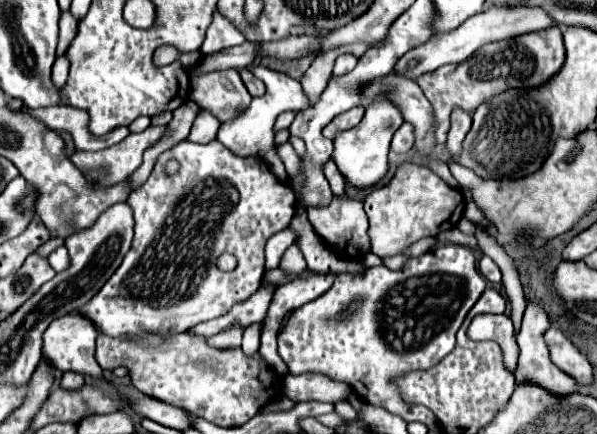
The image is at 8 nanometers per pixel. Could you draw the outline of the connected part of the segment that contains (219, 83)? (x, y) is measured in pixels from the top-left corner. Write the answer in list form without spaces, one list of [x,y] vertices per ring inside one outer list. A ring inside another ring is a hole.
[[[234,69],[210,73],[210,77],[202,77],[202,81],[192,81],[190,99],[212,111],[220,121],[236,117],[252,101],[238,71]]]

